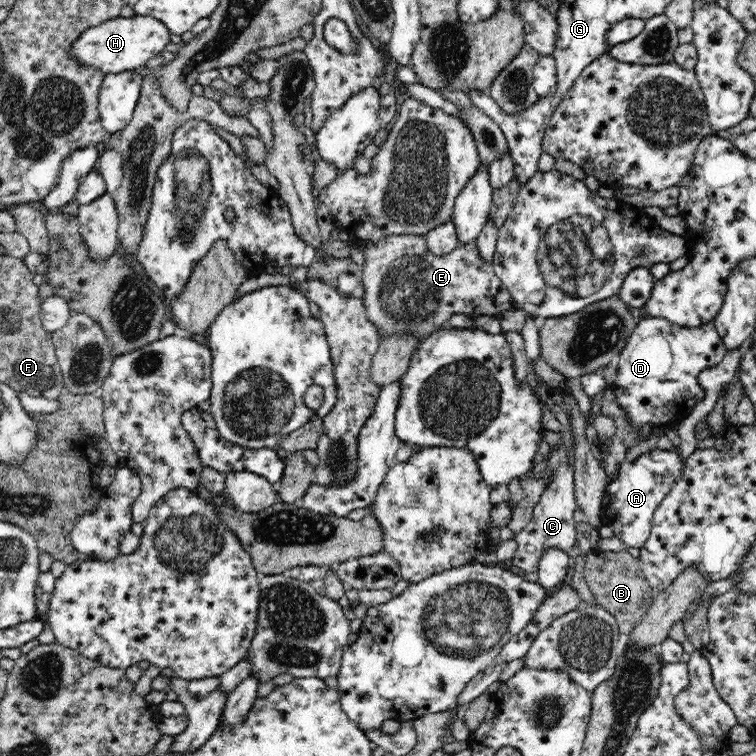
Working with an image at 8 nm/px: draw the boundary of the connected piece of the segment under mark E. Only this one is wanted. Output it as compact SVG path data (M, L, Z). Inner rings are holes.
M402 233L391 234L378 240L367 240L361 249L366 257L362 275L365 295L362 300L366 307L366 315L380 331L381 335L410 331L420 338L426 338L440 327L450 326L448 318L452 314L498 315L517 307L517 302L502 281L494 274L492 264L482 259L478 252L477 239L458 246L450 254L438 256L430 252L426 237L423 234Z

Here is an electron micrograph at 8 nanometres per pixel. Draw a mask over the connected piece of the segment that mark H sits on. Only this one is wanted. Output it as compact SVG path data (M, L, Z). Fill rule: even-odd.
M139 15L133 18L114 18L99 26L94 26L80 36L70 46L70 57L80 67L90 67L104 74L116 74L124 71L146 70L148 60L164 51L168 42L168 28L164 23Z

